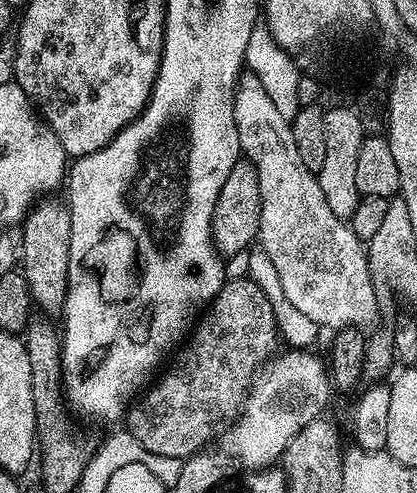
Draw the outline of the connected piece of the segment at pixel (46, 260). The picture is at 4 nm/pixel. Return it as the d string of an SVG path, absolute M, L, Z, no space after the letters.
M46 196L26 215L21 223L20 269L28 280L31 299L43 311L61 311L66 299L66 273L68 272L68 244L70 243L70 207L58 196Z

